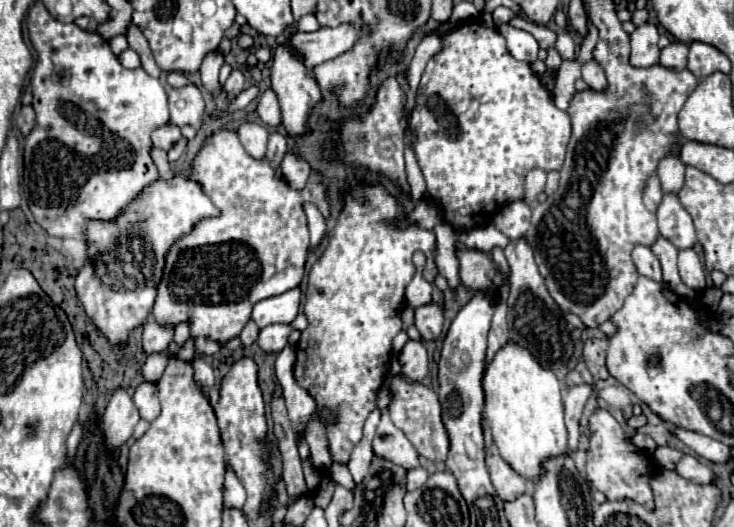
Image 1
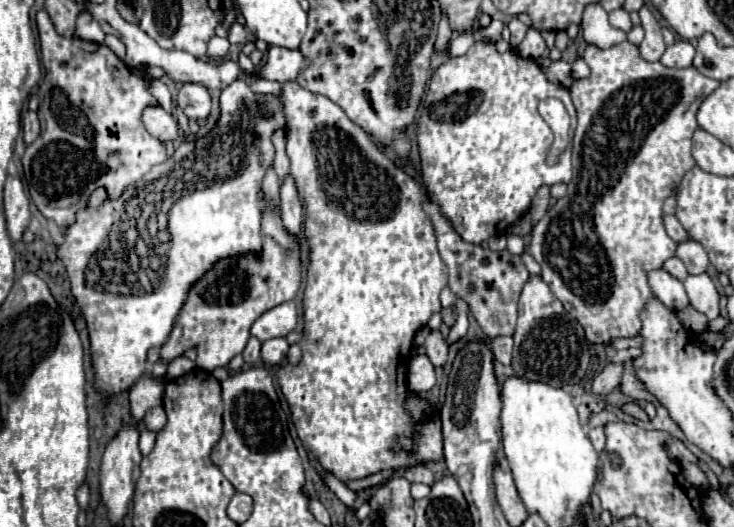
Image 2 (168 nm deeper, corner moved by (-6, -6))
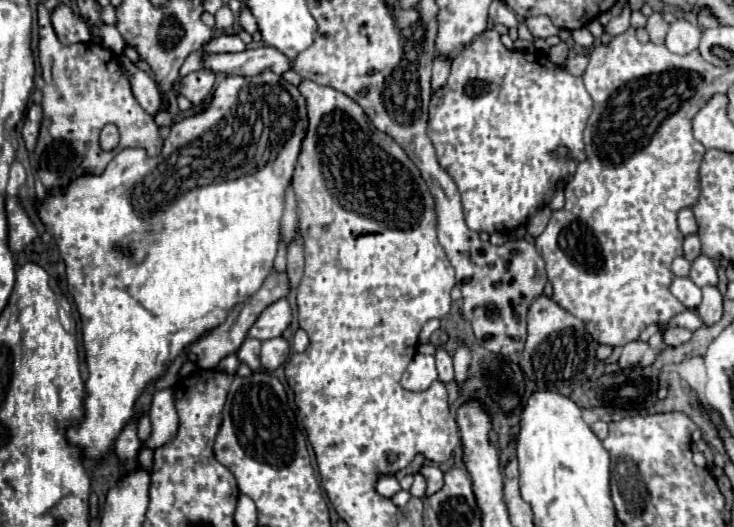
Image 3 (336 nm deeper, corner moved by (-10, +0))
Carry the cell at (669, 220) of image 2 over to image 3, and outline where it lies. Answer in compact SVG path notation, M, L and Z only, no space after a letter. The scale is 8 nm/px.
M686 236L684 238L684 258L688 258L690 262L694 262L698 256L702 254L702 250L700 250L700 240L698 240L698 236Z

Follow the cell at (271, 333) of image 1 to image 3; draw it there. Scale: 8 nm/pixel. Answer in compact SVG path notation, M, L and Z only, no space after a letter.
M280 336L280 338L272 338L272 340L266 340L262 344L262 352L260 352L260 360L262 360L262 366L272 372L276 368L280 368L286 358L290 356L290 344Z

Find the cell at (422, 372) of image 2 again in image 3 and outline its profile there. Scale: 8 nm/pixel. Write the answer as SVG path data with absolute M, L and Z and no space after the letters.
M416 354L412 358L410 366L406 368L400 384L410 392L422 392L422 390L428 390L434 380L438 380L438 372L436 372L436 366L434 366L434 356Z

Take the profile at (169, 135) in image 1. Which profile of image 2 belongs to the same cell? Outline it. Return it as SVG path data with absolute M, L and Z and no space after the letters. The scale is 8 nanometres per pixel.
M148 108L144 112L144 126L146 130L158 138L162 144L174 142L178 138L178 124L176 118L162 108Z

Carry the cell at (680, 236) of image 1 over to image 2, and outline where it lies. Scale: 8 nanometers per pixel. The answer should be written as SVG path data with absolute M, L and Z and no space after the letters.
M690 236L676 244L676 256L686 264L690 274L704 272L706 266L708 266L708 256L706 256L704 246L700 242L696 242L694 238L690 238Z

